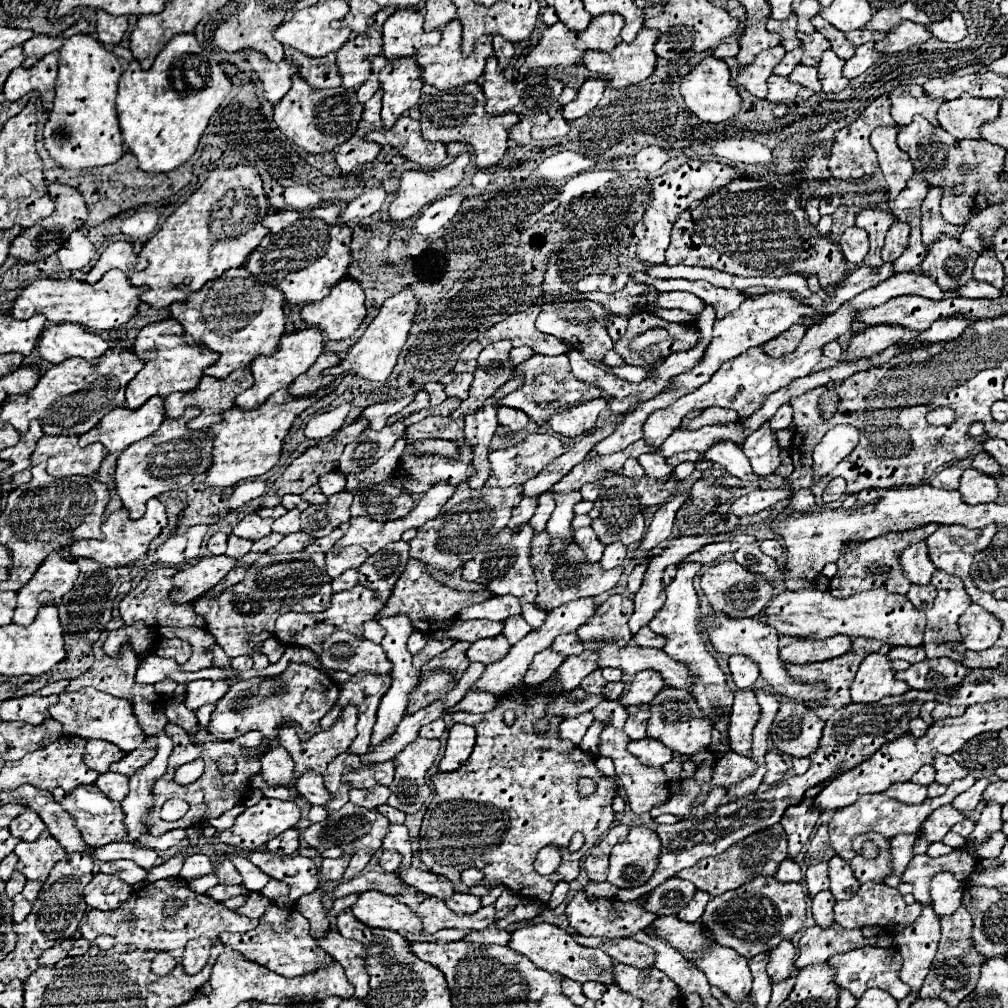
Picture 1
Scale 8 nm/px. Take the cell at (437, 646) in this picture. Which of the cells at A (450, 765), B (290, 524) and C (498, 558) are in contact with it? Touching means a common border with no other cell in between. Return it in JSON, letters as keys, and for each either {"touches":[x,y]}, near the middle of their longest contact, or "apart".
{"A":"apart","B":"apart","C":"apart"}

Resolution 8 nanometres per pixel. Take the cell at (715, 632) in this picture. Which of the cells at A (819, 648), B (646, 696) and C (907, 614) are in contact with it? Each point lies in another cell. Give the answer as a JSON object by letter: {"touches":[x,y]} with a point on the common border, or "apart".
{"A":{"touches":[780,657]},"B":"apart","C":{"touches":[770,624]}}

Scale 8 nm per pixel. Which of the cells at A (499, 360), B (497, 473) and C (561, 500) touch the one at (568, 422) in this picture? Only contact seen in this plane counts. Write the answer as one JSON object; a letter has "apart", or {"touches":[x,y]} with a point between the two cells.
{"A":"apart","B":{"touches":[563,438]},"C":"apart"}

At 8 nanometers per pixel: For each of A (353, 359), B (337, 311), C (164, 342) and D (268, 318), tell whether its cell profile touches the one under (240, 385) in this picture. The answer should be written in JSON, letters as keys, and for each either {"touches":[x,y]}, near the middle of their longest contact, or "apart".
{"A":"apart","B":"apart","C":{"touches":[185,391]},"D":{"touches":[227,376]}}

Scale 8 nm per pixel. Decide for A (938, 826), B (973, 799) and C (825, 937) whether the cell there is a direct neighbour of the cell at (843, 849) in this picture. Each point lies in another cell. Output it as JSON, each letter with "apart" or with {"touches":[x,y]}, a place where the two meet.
{"A":{"touches":[931,813]},"B":{"touches":[963,792]},"C":"apart"}

